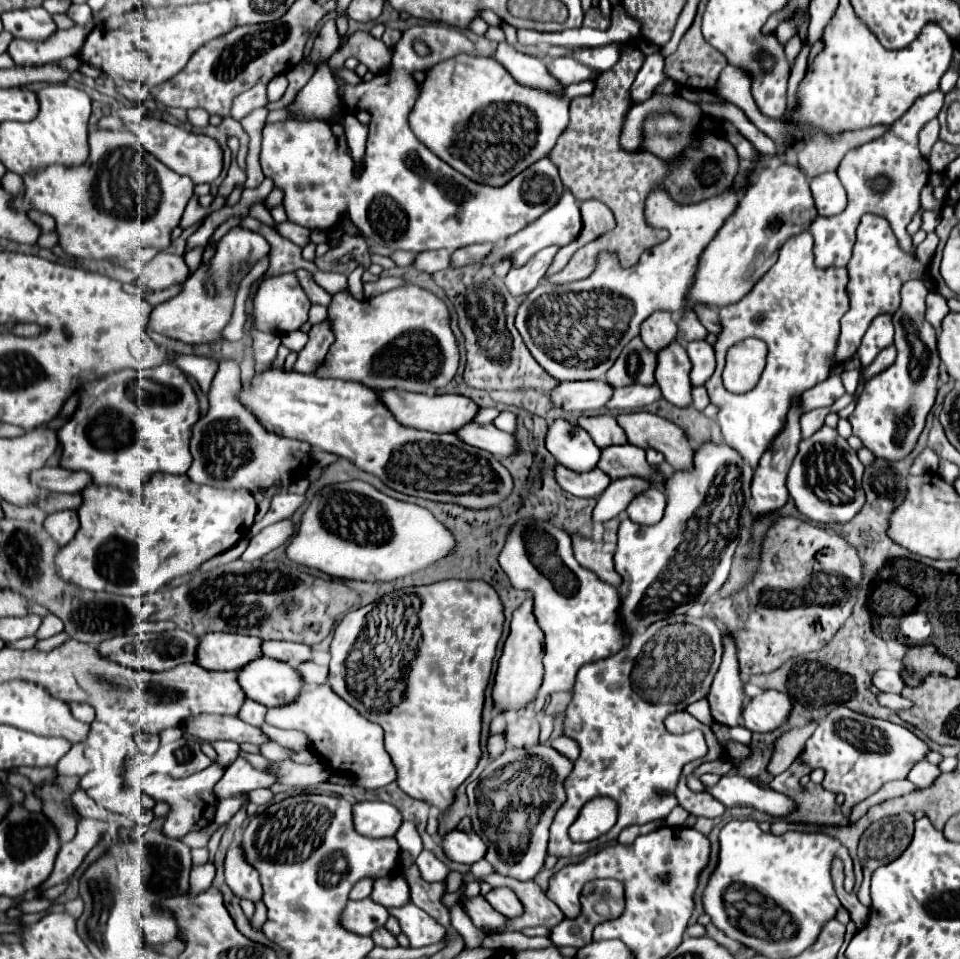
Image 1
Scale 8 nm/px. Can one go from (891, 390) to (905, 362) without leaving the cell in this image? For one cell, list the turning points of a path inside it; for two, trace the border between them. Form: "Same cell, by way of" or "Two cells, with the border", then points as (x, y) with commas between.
Same cell, by way of (903, 393), (902, 370)

